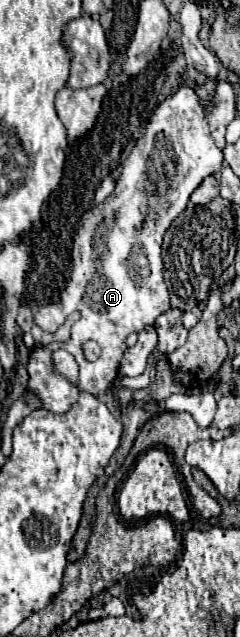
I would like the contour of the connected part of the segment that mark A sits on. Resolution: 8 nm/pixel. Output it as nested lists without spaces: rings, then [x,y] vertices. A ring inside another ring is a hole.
[[[181,86],[151,114],[143,136],[137,140],[121,170],[115,190],[81,216],[71,250],[71,278],[59,302],[43,304],[33,312],[35,324],[51,334],[57,332],[69,316],[77,316],[67,342],[51,342],[49,346],[33,348],[29,354],[27,392],[37,396],[45,410],[67,412],[79,396],[79,390],[87,390],[93,396],[105,394],[117,376],[119,360],[127,350],[125,340],[129,332],[143,330],[171,308],[163,278],[163,236],[171,222],[185,210],[193,190],[207,176],[219,172],[221,164],[223,152],[209,134],[199,96],[193,88]],[[87,340],[95,340],[101,348],[95,362],[83,356],[83,344]],[[57,348],[65,348],[75,356],[79,364],[77,388],[67,380],[57,380],[49,358]]]

